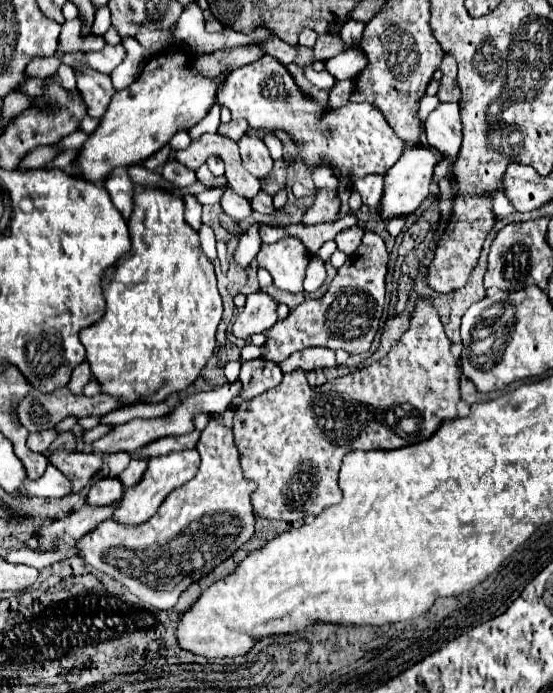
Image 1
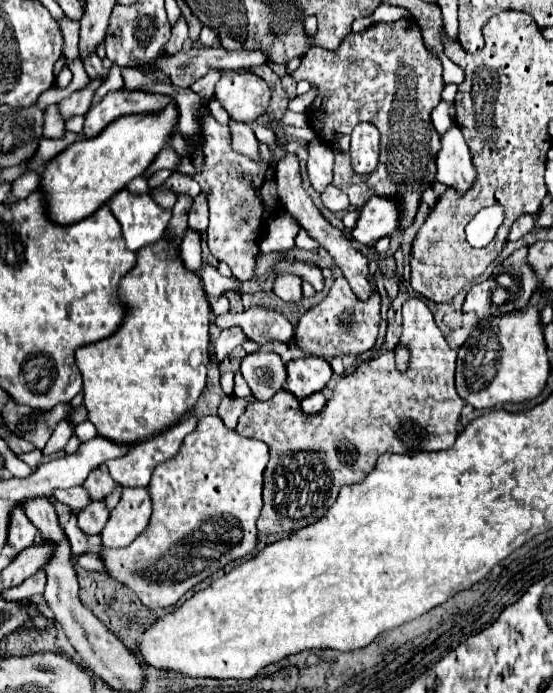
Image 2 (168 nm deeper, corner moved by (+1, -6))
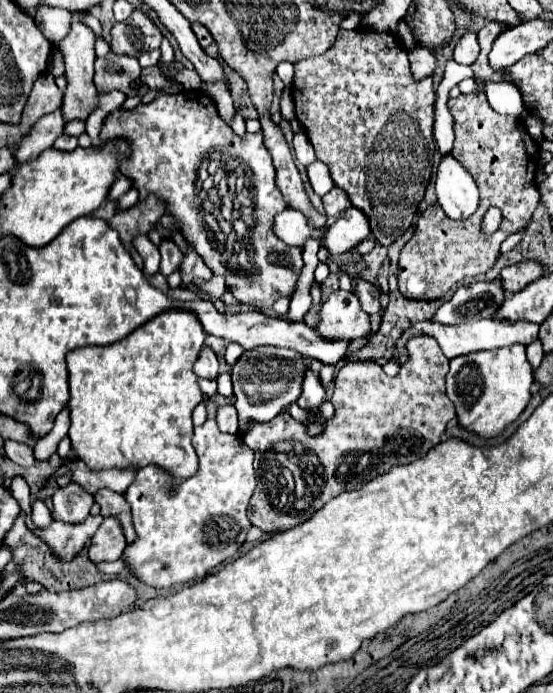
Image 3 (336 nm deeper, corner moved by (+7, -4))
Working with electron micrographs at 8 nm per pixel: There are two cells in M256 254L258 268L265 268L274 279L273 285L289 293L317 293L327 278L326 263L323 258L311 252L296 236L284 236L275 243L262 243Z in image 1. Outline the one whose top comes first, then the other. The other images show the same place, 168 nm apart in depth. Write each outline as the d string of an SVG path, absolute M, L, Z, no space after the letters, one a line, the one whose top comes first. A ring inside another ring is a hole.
M284 236L275 243L262 243L256 254L258 268L265 268L274 279L273 285L289 293L302 293L308 264L313 252L300 238Z
M313 253L303 283L304 293L317 293L324 286L326 278L327 269L324 259Z

